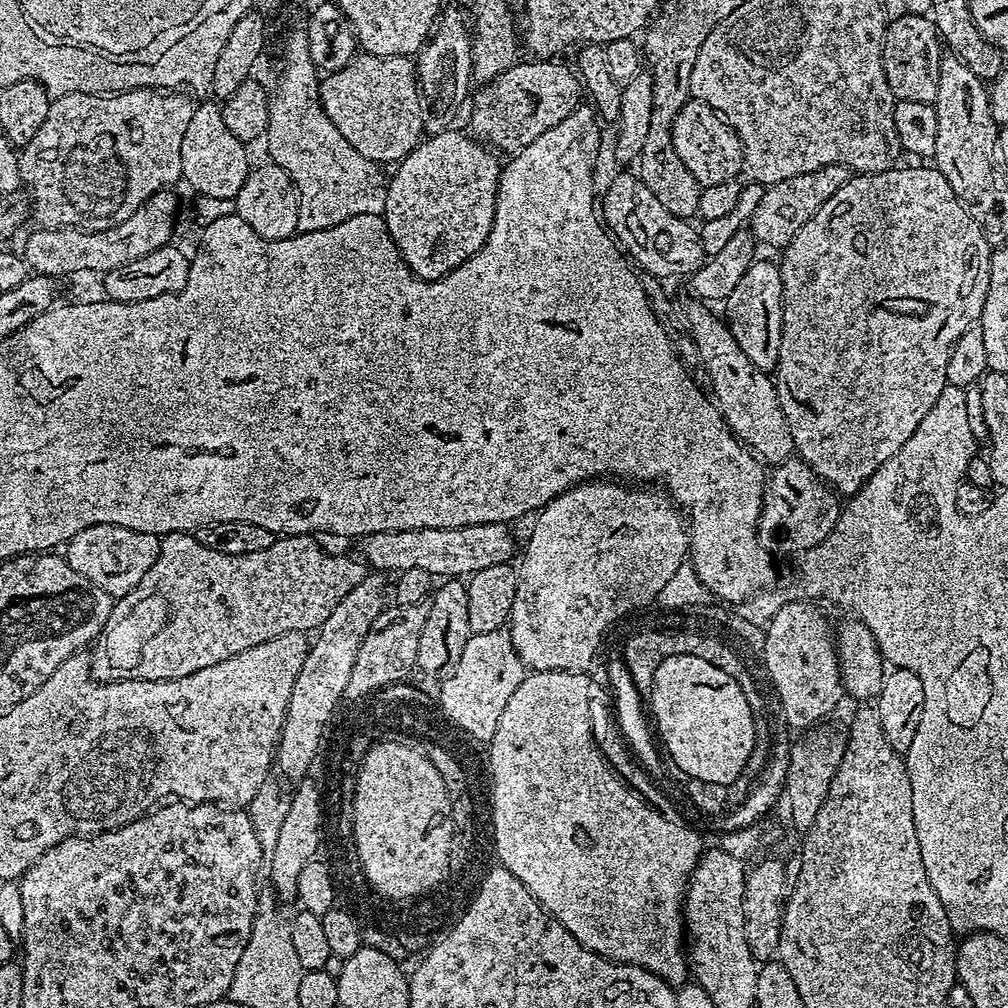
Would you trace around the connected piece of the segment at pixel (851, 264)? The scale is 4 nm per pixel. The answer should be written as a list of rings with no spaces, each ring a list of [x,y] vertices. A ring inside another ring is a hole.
[[[889,166],[882,172],[853,175],[793,234],[791,242],[784,245],[782,249],[782,255],[784,255],[784,257],[779,257],[778,260],[780,273],[782,274],[782,290],[784,291],[782,297],[784,313],[782,314],[782,350],[778,354],[778,362],[774,369],[774,379],[776,381],[776,389],[778,390],[778,398],[782,402],[782,414],[786,414],[786,422],[790,426],[792,447],[795,455],[799,457],[799,459],[807,462],[807,464],[816,471],[816,475],[819,476],[829,488],[835,490],[844,498],[853,496],[855,492],[872,477],[874,470],[878,470],[878,466],[882,466],[882,462],[886,462],[892,458],[901,446],[904,445],[906,438],[918,428],[918,422],[922,422],[922,418],[926,418],[930,406],[934,406],[934,402],[938,400],[938,394],[942,392],[944,385],[948,383],[946,378],[947,358],[951,354],[953,345],[959,340],[959,336],[962,335],[964,331],[979,321],[980,315],[982,314],[982,306],[986,302],[986,286],[990,282],[990,262],[992,261],[993,249],[990,247],[988,239],[982,234],[978,222],[974,222],[974,218],[970,218],[970,214],[966,214],[966,210],[958,202],[954,190],[950,186],[950,182],[946,182],[946,178],[942,178],[942,174],[935,166],[927,167],[928,168],[895,168],[895,166]]]

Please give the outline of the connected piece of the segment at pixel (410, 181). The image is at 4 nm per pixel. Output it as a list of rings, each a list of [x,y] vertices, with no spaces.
[[[454,131],[434,133],[421,139],[413,151],[395,165],[396,173],[388,180],[383,214],[388,233],[390,238],[394,238],[406,266],[423,280],[442,278],[469,260],[486,242],[494,222],[501,161],[496,161],[497,153],[475,136],[467,131]]]

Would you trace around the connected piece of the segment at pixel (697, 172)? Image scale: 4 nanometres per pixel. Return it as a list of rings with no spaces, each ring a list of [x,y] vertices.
[[[695,98],[686,101],[674,118],[672,145],[686,170],[690,170],[702,186],[735,180],[744,168],[744,151],[735,130],[709,104]]]

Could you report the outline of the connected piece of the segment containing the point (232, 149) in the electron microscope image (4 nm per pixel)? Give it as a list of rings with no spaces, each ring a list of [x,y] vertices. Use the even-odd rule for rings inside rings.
[[[214,100],[200,101],[193,107],[185,137],[182,138],[182,170],[184,182],[200,196],[235,199],[252,169],[245,143],[234,137],[226,126],[223,107]]]

